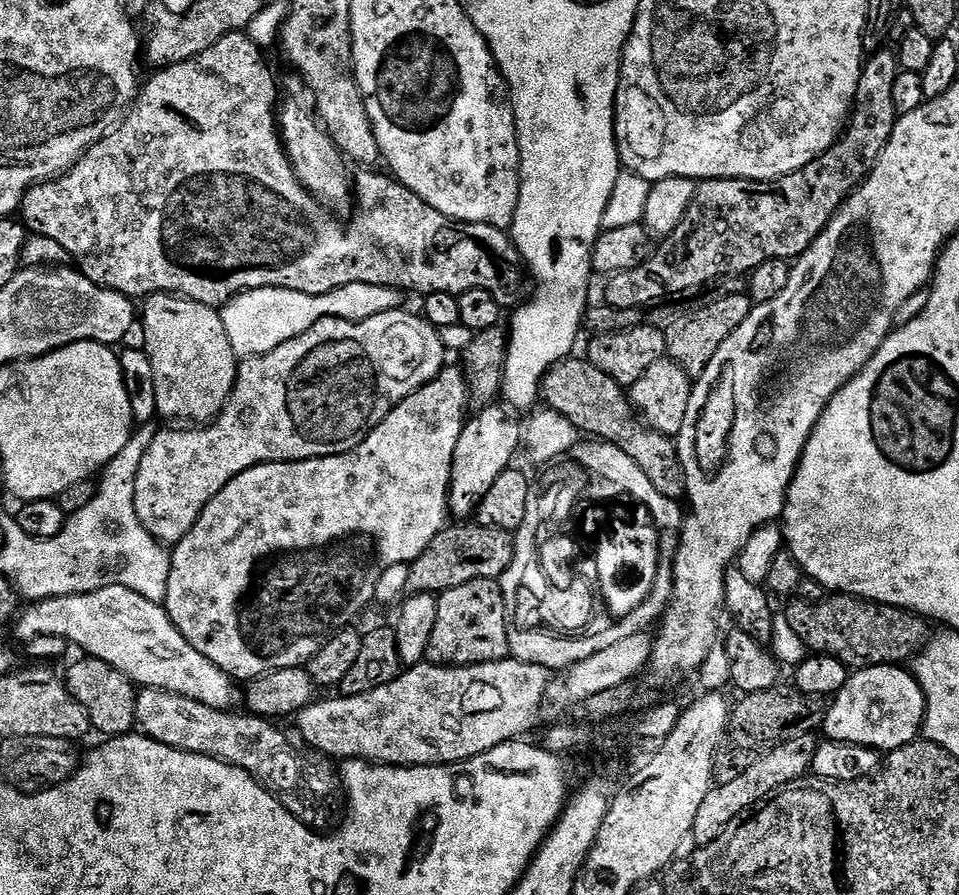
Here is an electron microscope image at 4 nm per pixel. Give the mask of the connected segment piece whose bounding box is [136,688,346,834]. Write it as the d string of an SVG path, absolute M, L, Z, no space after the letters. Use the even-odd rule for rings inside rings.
M140 688L136 693L136 722L143 735L183 752L213 756L215 760L224 760L227 764L244 768L258 783L264 785L276 799L280 800L284 809L294 814L298 822L321 834L335 829L345 811L346 804L343 799L336 800L336 795L339 792L341 795L342 792L342 781L333 761L320 754L312 754L312 757L308 757L309 753L303 747L295 748L288 741L287 734L272 725L275 723L271 719L251 714L243 715L239 716L236 710L202 706L202 702L194 702L194 698L186 698L182 694L174 694L157 688Z

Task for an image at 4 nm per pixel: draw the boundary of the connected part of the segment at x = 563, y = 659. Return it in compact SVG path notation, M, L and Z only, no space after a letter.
M661 567L652 592L642 603L629 607L623 613L621 622L610 632L604 632L602 636L595 636L591 640L552 640L552 636L540 636L540 632L516 632L516 636L508 636L508 650L513 660L530 662L534 666L542 666L549 670L567 670L573 668L578 662L590 658L590 654L598 654L598 650L606 650L606 646L614 646L625 638L639 632L648 632L663 617L668 604L672 601L672 570L671 567Z

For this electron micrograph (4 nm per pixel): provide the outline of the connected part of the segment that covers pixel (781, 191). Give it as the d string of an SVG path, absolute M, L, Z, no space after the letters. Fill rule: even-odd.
M881 50L871 53L865 59L860 69L860 81L858 82L858 90L856 91L856 102L854 111L850 116L850 127L841 135L835 144L830 146L830 150L826 150L818 158L814 158L814 162L810 162L806 166L802 166L802 170L794 170L794 174L786 174L780 180L705 180L693 191L692 201L690 202L690 210L686 210L686 214L682 218L682 222L678 226L678 230L674 230L674 234L663 237L660 249L653 251L647 260L642 262L642 266L638 266L634 270L626 270L625 272L617 272L607 281L608 289L605 290L603 299L610 306L621 308L622 310L630 310L631 308L644 308L652 304L655 300L664 300L667 296L672 298L679 297L680 293L690 290L694 286L702 286L706 282L710 282L719 276L726 276L733 272L736 274L748 274L752 269L762 266L762 262L767 260L786 260L791 261L798 258L805 250L816 241L818 234L824 232L824 227L828 225L834 218L837 210L844 205L845 200L860 187L860 184L872 172L872 167L878 162L878 158L882 154L882 150L886 146L886 142L890 142L890 134L894 134L894 126L898 119L898 113L894 106L894 78L898 78L900 73L900 63L896 61L895 51Z

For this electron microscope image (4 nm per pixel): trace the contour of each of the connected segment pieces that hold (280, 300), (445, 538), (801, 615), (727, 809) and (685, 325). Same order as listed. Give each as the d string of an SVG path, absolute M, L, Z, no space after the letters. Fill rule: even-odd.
M351 284L317 296L285 288L249 288L223 305L220 317L237 357L265 356L270 350L282 346L282 342L290 342L290 338L310 330L310 326L322 318L333 316L343 320L365 320L374 314L399 309L400 296L401 289L373 284Z
M456 522L453 525L453 528L451 525L441 530L427 550L408 565L409 593L439 594L475 580L499 581L500 575L510 566L516 545L513 533L475 522Z
M828 594L825 595L825 600L820 600L817 604L811 604L808 600L800 600L796 598L791 601L792 604L786 609L786 615L790 622L790 630L794 630L794 634L798 634L798 638L802 638L805 649L811 650L813 653L821 656L829 656L830 658L838 658L838 662L842 662L849 670L857 670L861 668L882 666L883 664L903 665L908 660L911 661L916 653L928 643L930 639L929 621L925 620L923 616L917 616L915 612L907 612L904 608L895 608L889 604L875 604L872 600L859 600L857 596L845 596L843 594Z
M815 735L794 738L766 754L746 774L738 774L734 782L725 784L717 783L702 798L702 806L698 806L698 815L694 817L691 839L697 840L697 845L703 846L714 842L722 833L729 828L734 818L738 818L748 809L753 808L759 800L765 800L767 796L784 788L787 784L793 784L795 780L803 780L809 775L812 767L812 759L816 756L816 746L818 740Z
M730 294L722 298L722 302L714 302L705 308L677 315L677 320L664 332L668 347L667 359L682 366L688 376L700 376L706 370L706 366L710 366L710 358L718 354L718 346L722 346L722 342L726 342L726 338L730 338L730 334L734 334L734 330L738 330L742 322L746 322L753 307L751 296Z

